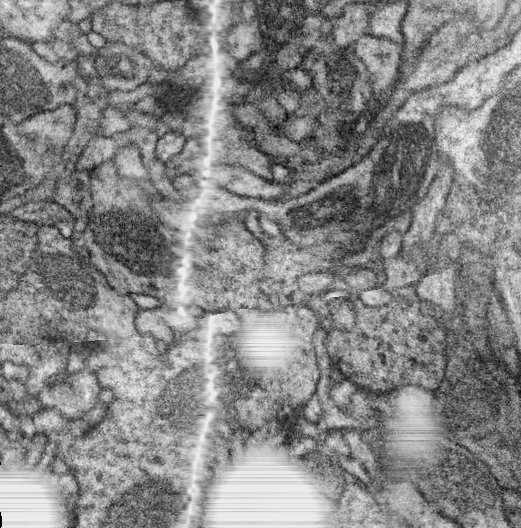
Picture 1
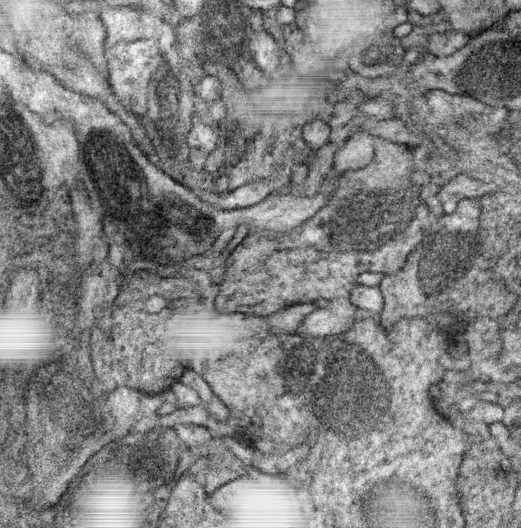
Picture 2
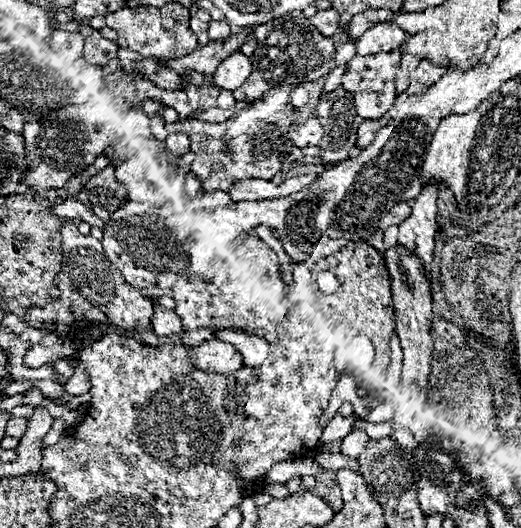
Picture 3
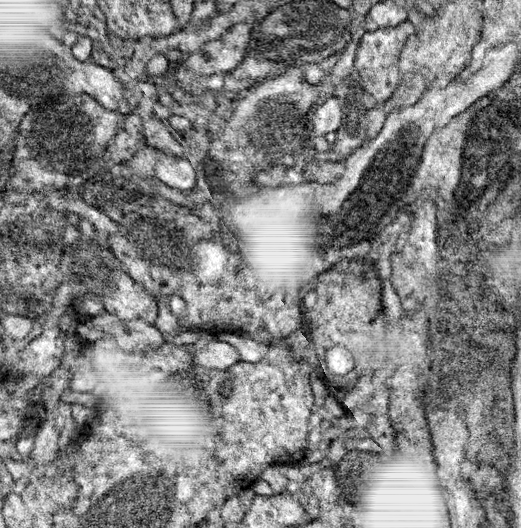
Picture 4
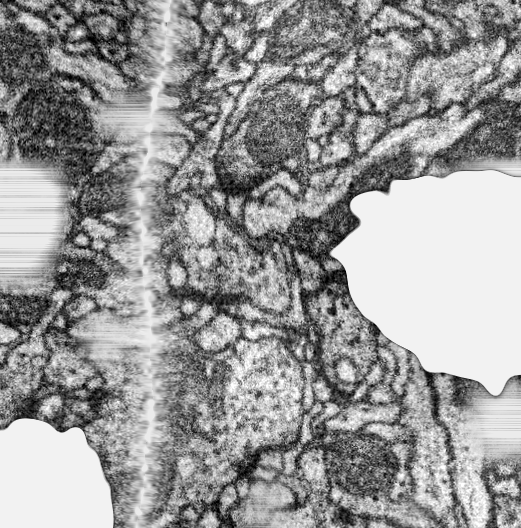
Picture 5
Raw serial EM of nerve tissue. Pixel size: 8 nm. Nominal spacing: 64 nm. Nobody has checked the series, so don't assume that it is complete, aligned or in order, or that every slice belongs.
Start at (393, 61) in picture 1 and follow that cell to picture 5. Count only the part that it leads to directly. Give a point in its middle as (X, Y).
(385, 60)

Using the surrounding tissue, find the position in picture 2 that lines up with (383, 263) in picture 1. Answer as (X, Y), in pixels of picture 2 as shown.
(120, 265)

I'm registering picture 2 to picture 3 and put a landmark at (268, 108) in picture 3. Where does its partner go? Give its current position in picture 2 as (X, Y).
(237, 101)

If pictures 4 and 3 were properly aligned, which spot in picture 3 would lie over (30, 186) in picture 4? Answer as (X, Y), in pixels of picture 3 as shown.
(33, 192)

